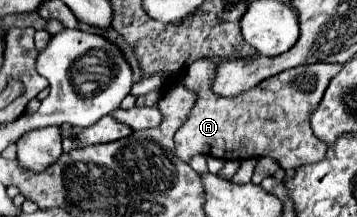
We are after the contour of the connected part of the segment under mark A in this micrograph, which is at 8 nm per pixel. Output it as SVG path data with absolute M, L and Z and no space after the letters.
M198 59L181 76L182 84L198 94L198 100L188 120L174 136L178 158L188 162L194 154L206 154L220 160L268 156L284 170L294 170L324 158L328 146L314 136L310 128L310 114L316 110L318 100L322 100L328 82L340 72L340 64L296 66L280 72L278 76L266 78L252 90L246 90L234 98L218 96L211 90L215 67L215 63L209 59Z

